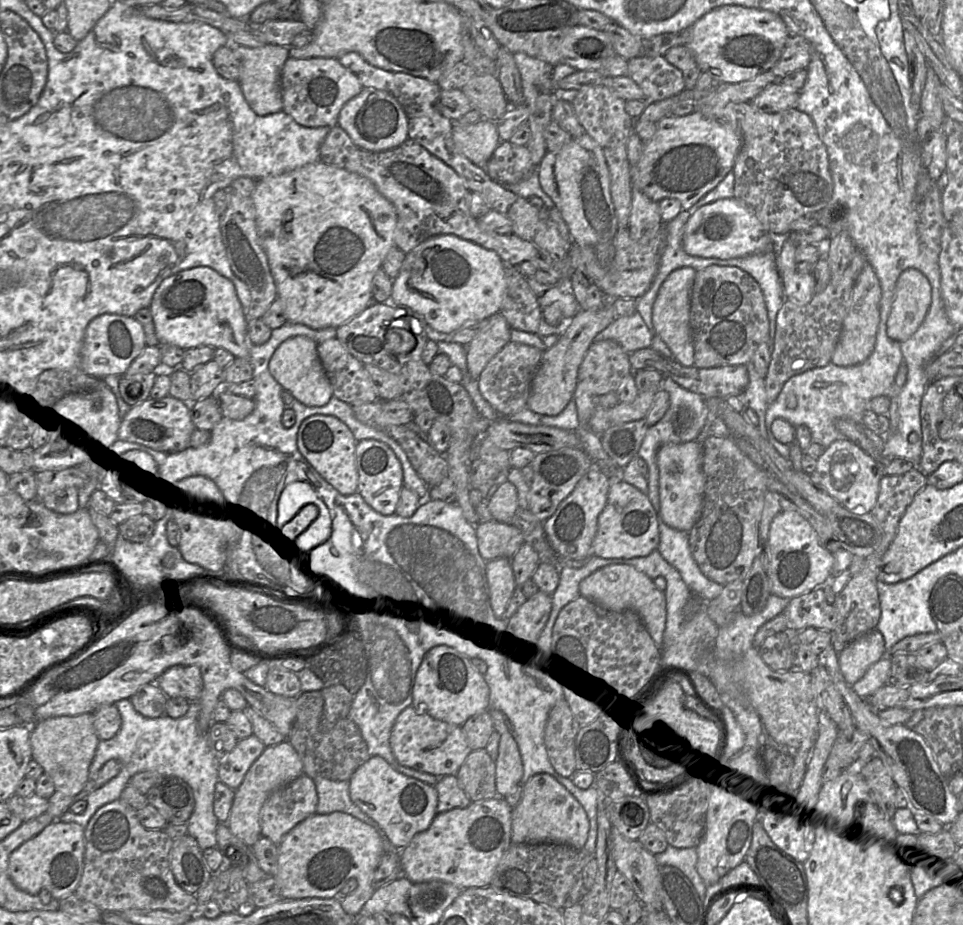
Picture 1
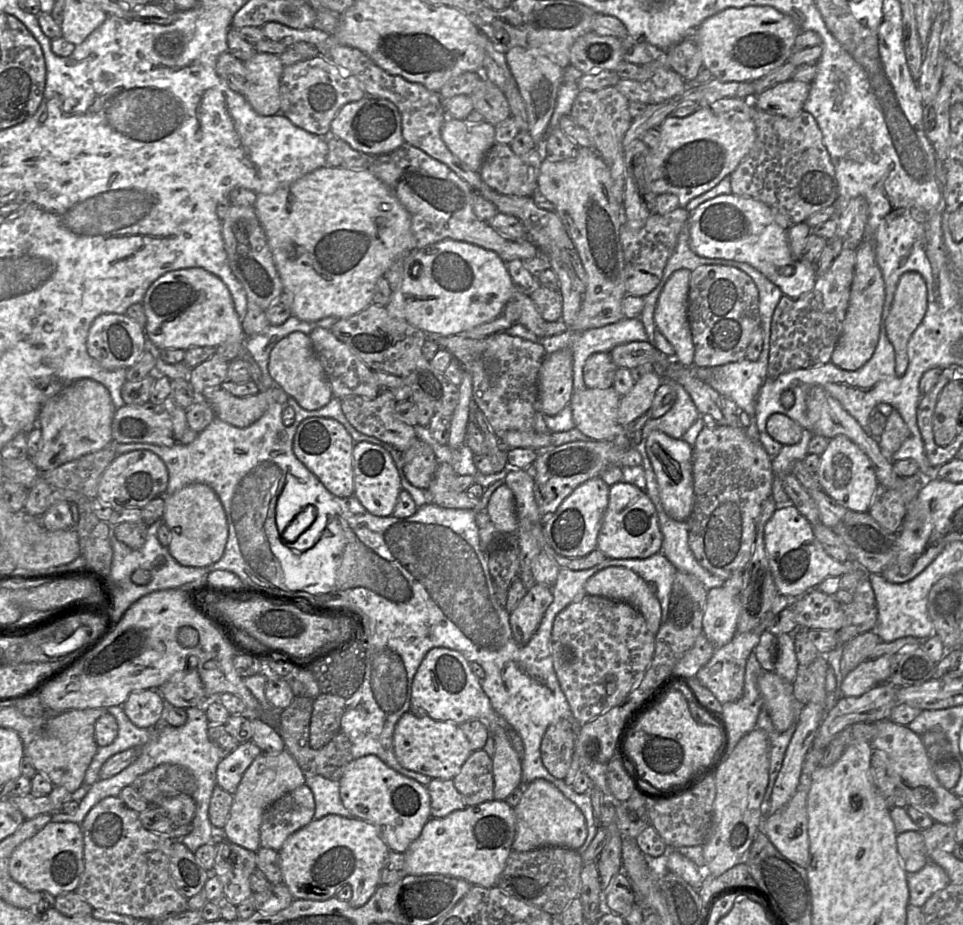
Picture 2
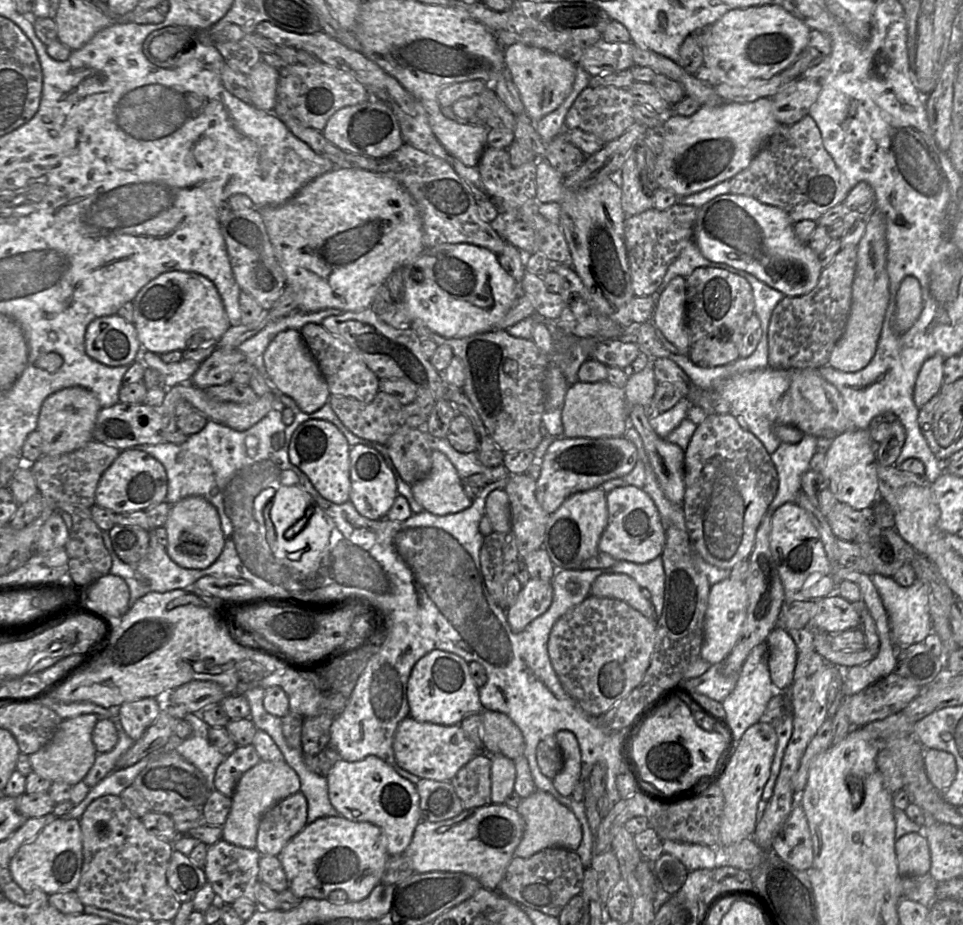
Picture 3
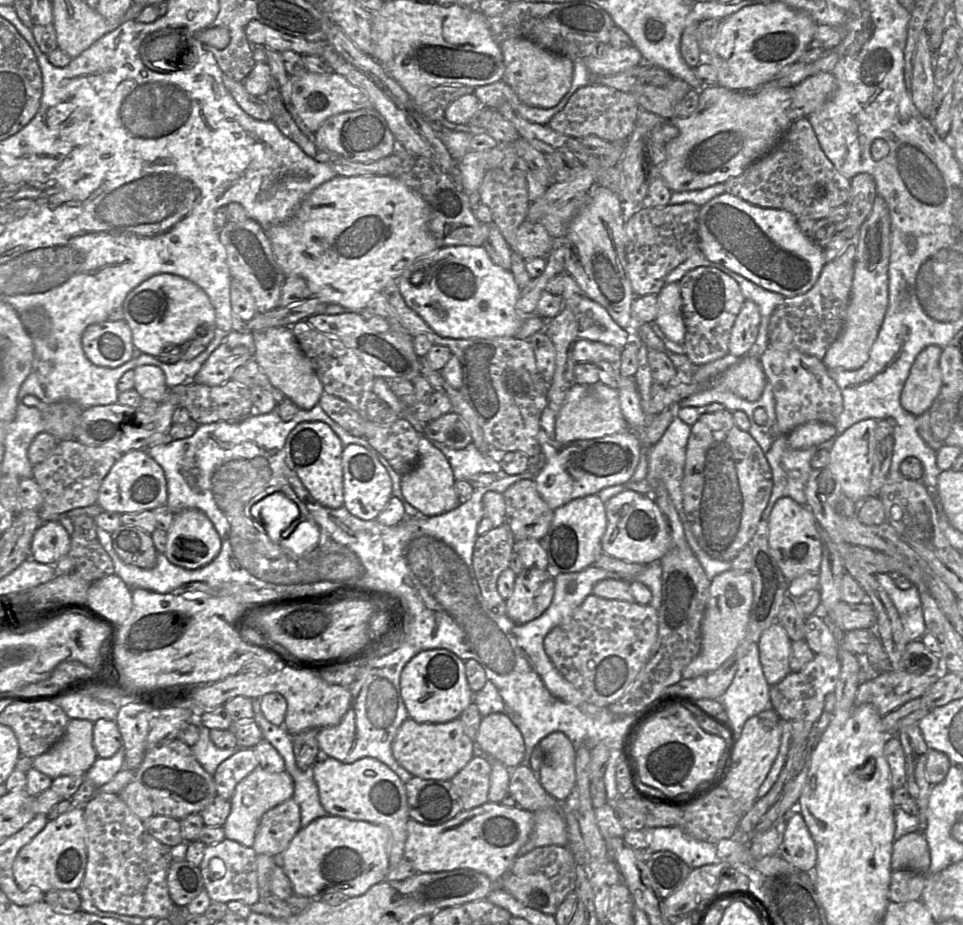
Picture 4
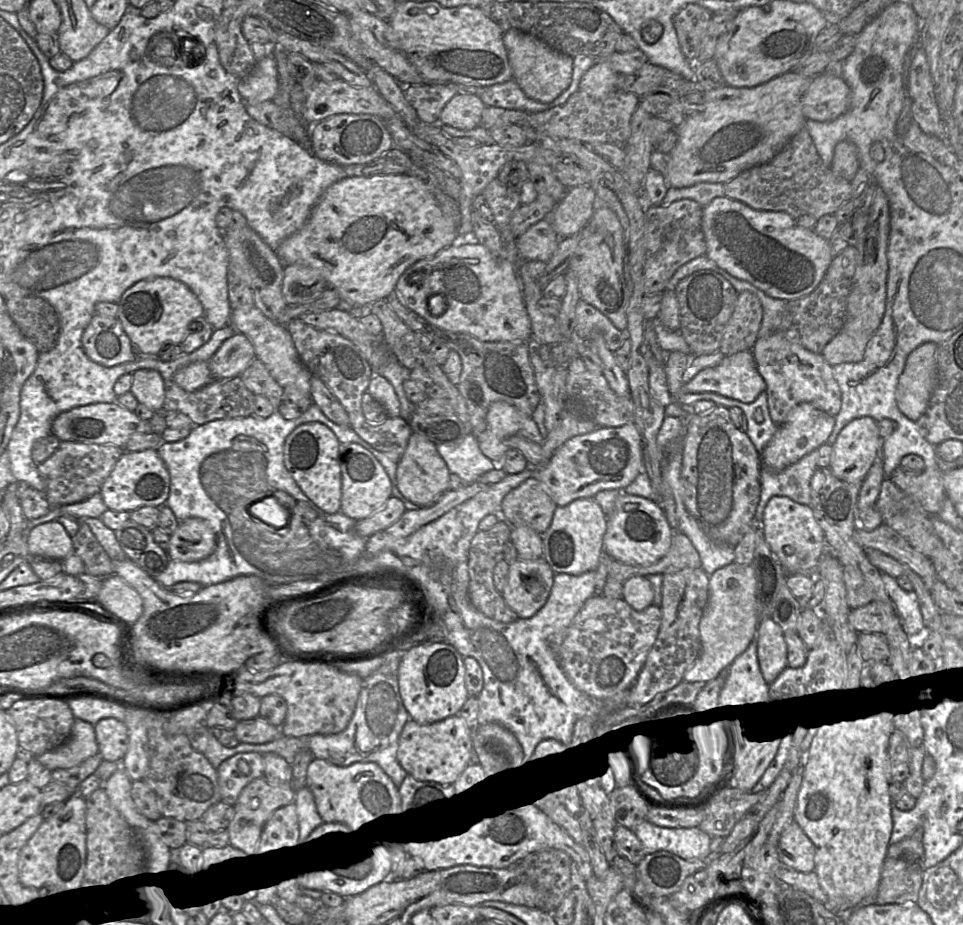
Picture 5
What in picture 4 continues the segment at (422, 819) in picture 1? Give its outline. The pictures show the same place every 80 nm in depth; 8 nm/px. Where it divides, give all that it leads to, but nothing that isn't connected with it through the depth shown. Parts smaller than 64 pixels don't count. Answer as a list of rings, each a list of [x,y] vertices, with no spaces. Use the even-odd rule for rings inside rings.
[[[322,756],[311,766],[311,775],[318,788],[320,803],[327,814],[383,826],[389,834],[389,867],[397,865],[404,858],[406,824],[410,819],[405,783],[387,765],[371,757],[342,763]]]

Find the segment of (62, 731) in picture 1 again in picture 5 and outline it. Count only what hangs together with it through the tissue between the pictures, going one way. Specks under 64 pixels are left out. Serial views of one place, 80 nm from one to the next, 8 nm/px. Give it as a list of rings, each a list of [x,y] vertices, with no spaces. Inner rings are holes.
[[[75,719],[70,737],[58,748],[46,752],[37,760],[50,771],[77,766],[98,753],[94,725]]]

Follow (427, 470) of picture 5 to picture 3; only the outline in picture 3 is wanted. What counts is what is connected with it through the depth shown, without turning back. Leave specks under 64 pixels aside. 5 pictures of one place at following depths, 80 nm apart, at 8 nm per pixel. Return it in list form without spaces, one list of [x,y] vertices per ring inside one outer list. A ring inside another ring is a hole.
[[[433,450],[431,460],[429,474],[411,485],[417,503],[437,516],[455,514],[469,508],[473,500],[464,493],[462,480],[449,459],[440,451]]]

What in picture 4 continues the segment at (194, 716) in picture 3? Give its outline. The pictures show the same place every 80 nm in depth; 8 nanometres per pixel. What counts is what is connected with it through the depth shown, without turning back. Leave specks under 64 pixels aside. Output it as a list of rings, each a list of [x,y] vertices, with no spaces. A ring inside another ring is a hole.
[[[199,714],[197,717],[193,717],[193,721],[190,723],[195,724],[199,728],[199,739],[191,747],[193,755],[204,770],[213,776],[219,764],[236,753],[240,748],[220,749],[215,746],[209,737],[210,729],[201,724]]]

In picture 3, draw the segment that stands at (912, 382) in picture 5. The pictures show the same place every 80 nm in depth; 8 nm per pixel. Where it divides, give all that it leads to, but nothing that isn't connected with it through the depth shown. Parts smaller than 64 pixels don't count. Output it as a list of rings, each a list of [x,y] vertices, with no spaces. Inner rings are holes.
[[[936,354],[923,363],[913,393],[917,408],[920,409],[941,390],[944,360],[941,354]]]

